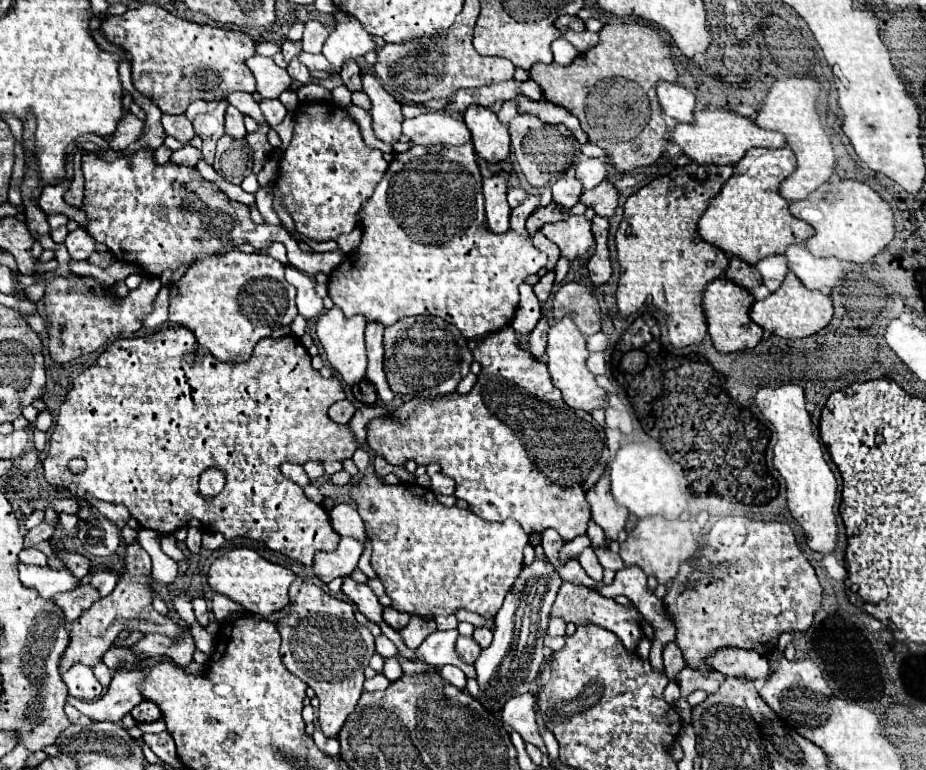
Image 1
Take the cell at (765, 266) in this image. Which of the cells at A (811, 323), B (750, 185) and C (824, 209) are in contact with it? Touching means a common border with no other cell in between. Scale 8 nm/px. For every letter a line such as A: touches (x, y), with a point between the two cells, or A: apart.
A: touches (781, 282)
B: touches (767, 256)
C: apart

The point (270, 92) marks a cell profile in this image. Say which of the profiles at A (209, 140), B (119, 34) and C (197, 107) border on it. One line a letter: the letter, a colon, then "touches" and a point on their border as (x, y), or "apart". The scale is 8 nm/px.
A: apart
B: touches (250, 71)
C: apart

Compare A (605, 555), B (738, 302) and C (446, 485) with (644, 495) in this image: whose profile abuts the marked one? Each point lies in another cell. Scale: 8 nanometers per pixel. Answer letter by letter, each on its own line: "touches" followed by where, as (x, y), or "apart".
A: apart
B: apart
C: apart

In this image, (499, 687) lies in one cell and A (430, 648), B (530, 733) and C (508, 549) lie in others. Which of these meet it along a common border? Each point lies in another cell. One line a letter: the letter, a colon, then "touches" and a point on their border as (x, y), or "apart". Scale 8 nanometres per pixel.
A: touches (476, 671)
B: touches (512, 697)
C: touches (508, 592)

